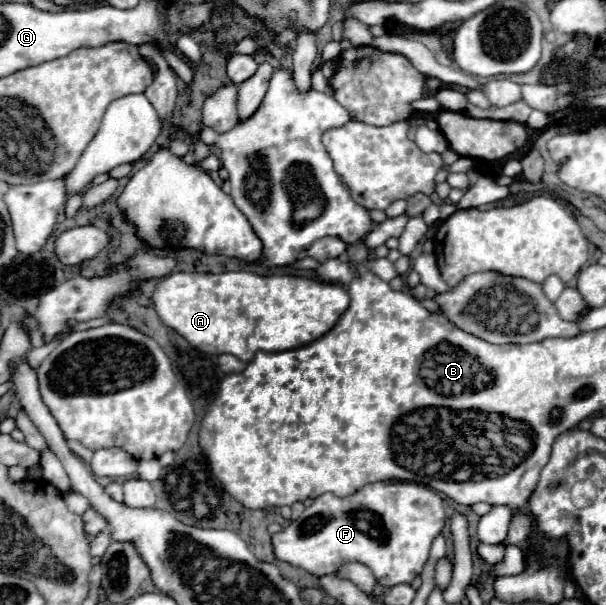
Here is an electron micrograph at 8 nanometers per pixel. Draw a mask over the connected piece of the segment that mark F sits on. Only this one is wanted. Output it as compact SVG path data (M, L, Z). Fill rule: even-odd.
M406 481L370 483L348 497L336 497L334 493L324 493L316 497L314 503L306 507L296 521L292 521L288 527L272 535L272 547L276 559L286 561L290 565L298 565L310 571L312 575L328 575L334 573L344 563L358 561L372 569L374 577L382 587L394 587L400 583L412 583L412 579L420 575L428 559L432 541L436 539L436 535L442 533L444 523L446 515L442 499L428 487Z

